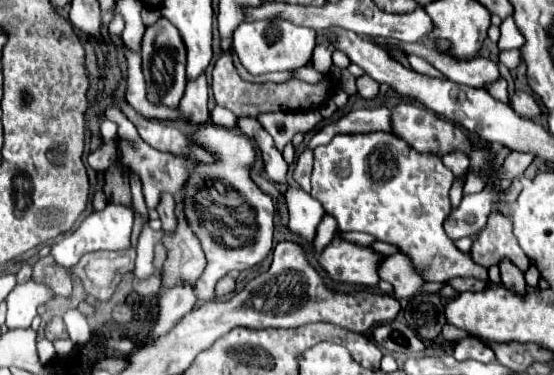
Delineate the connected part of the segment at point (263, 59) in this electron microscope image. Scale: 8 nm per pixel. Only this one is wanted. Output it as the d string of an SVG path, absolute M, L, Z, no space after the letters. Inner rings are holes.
M257 20L239 24L233 32L233 50L239 56L245 70L253 76L267 74L267 72L281 72L281 70L297 70L311 62L315 48L315 32L309 28L295 26L287 20Z

